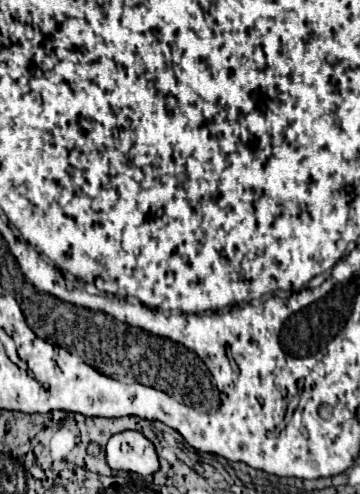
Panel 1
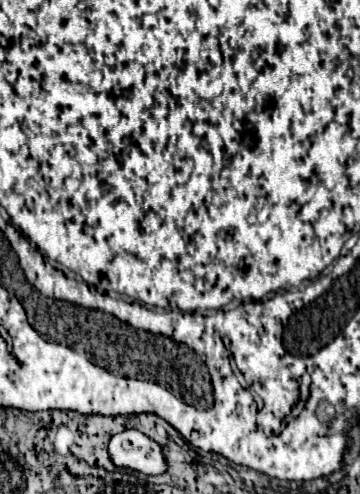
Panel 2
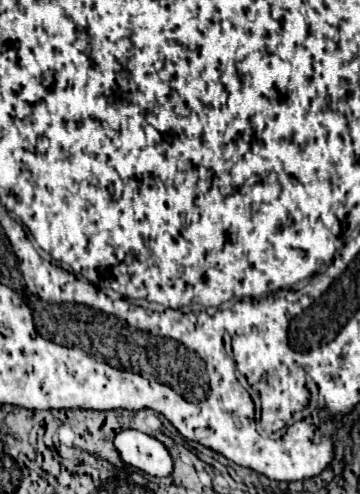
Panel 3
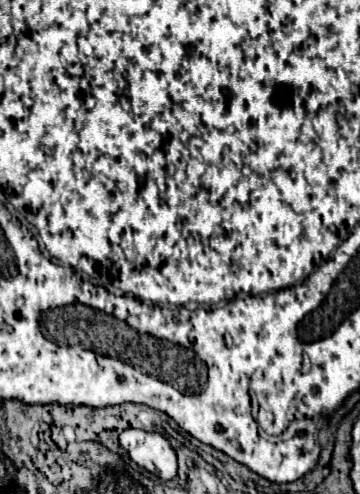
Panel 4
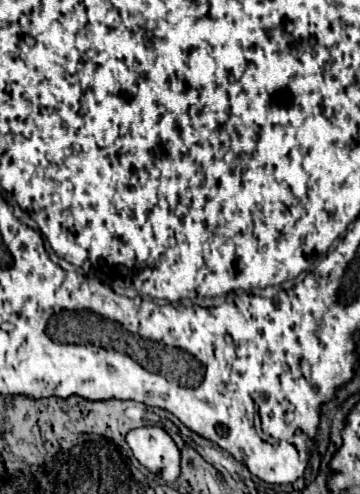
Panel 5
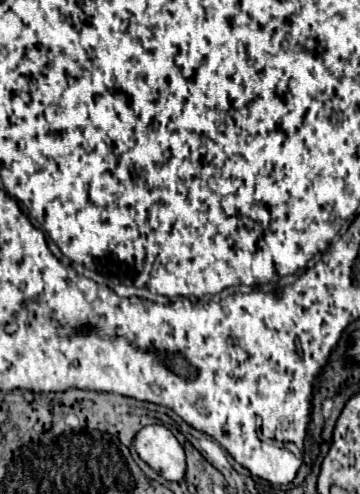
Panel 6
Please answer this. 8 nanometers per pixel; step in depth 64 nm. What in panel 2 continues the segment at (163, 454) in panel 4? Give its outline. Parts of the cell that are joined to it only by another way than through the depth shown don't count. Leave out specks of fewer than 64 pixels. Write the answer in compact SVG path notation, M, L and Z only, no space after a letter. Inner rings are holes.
M124 430L112 436L108 452L116 466L132 468L142 474L164 474L168 468L162 446L138 430Z

